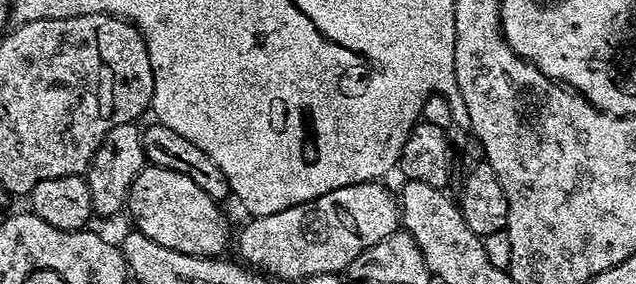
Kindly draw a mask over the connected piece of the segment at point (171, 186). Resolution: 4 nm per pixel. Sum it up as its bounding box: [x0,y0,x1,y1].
[126,165,227,257]

